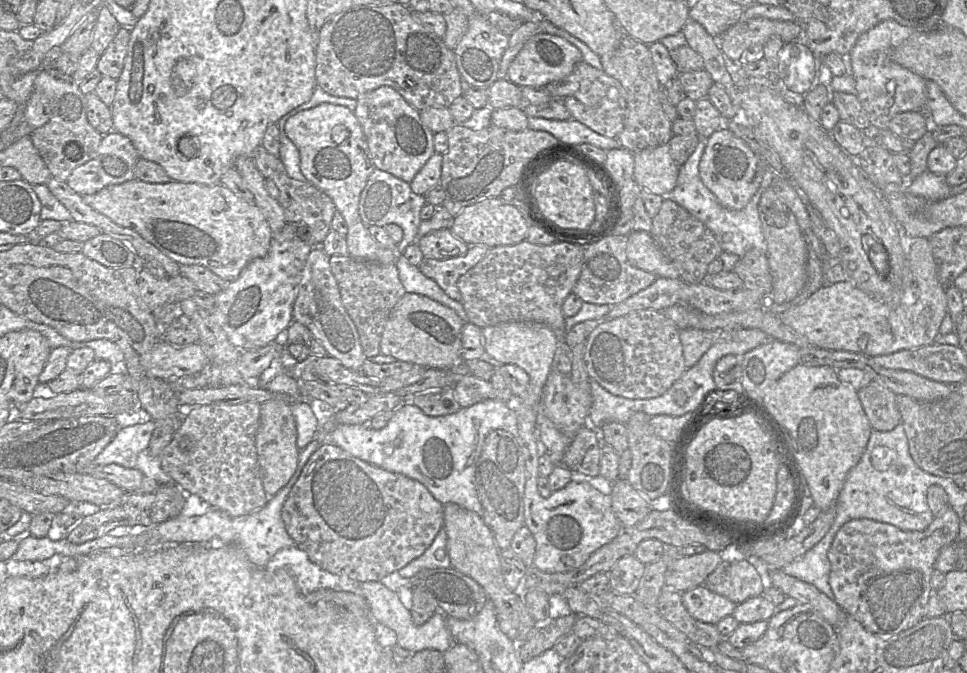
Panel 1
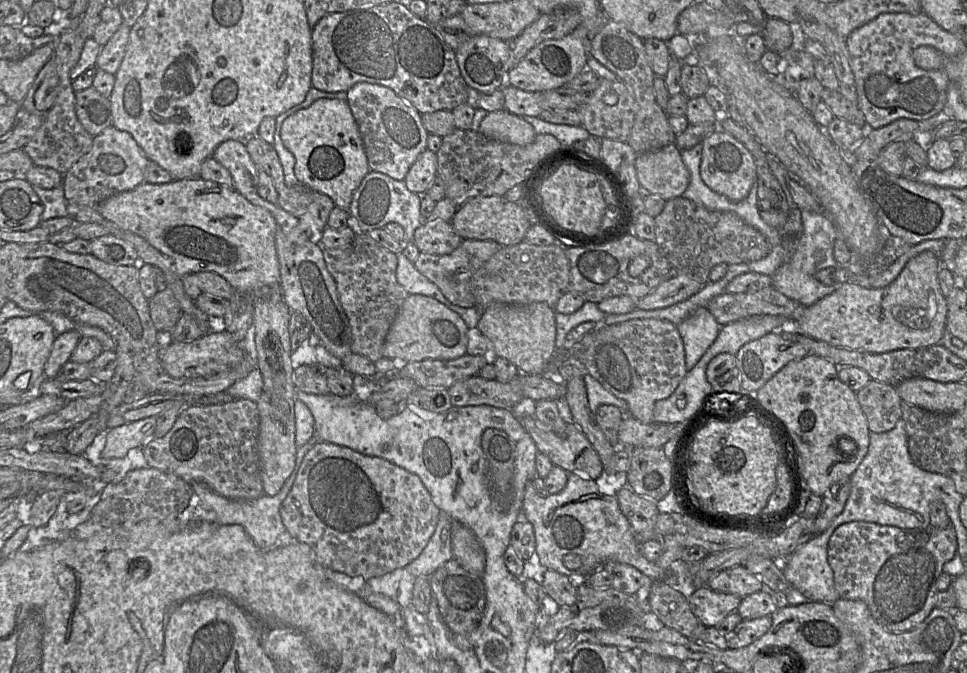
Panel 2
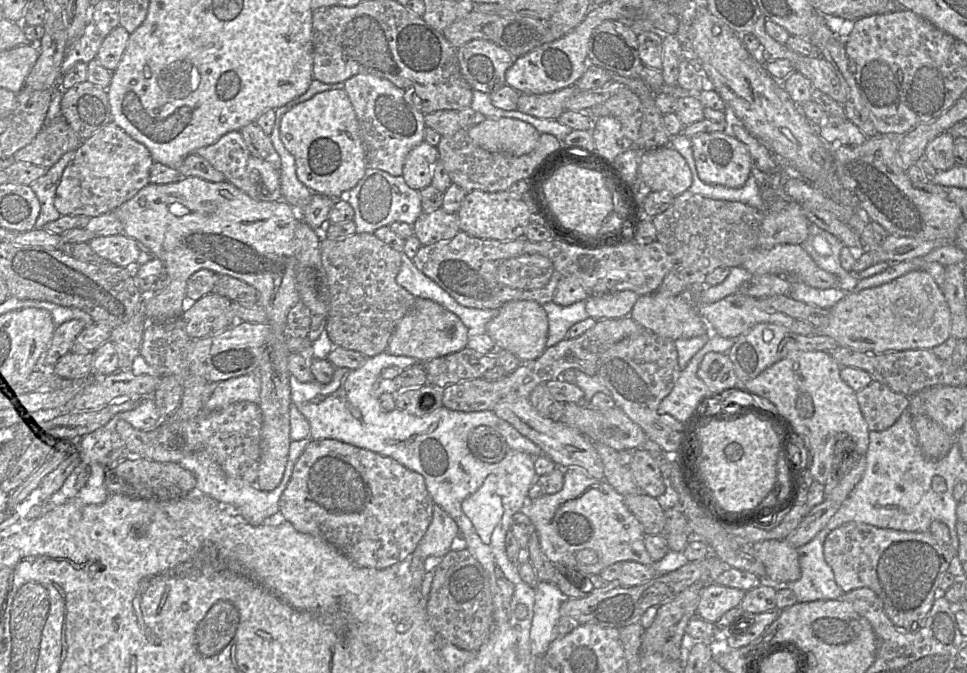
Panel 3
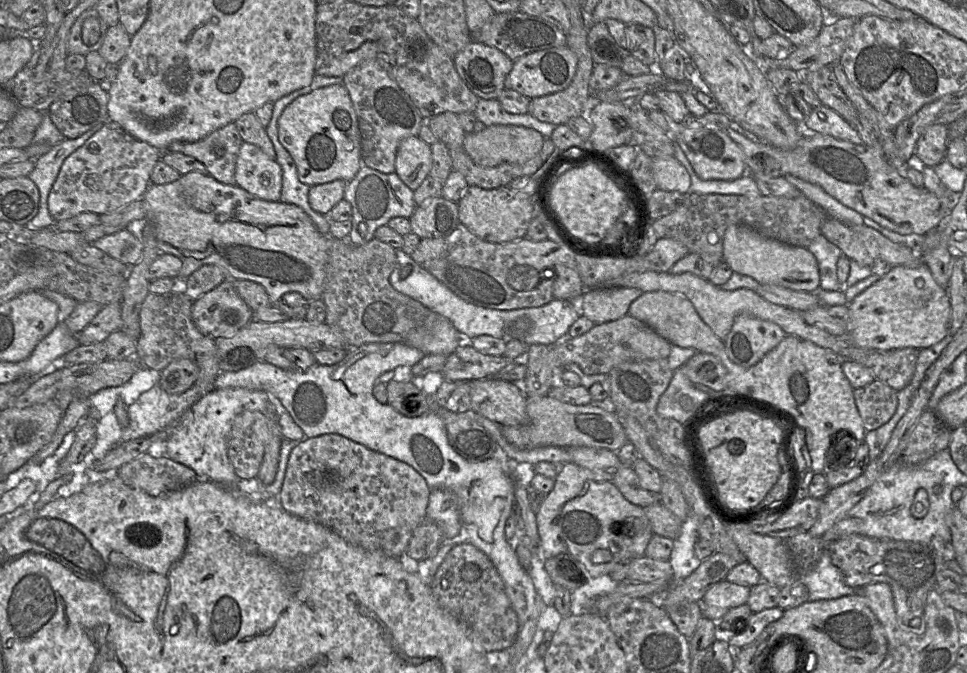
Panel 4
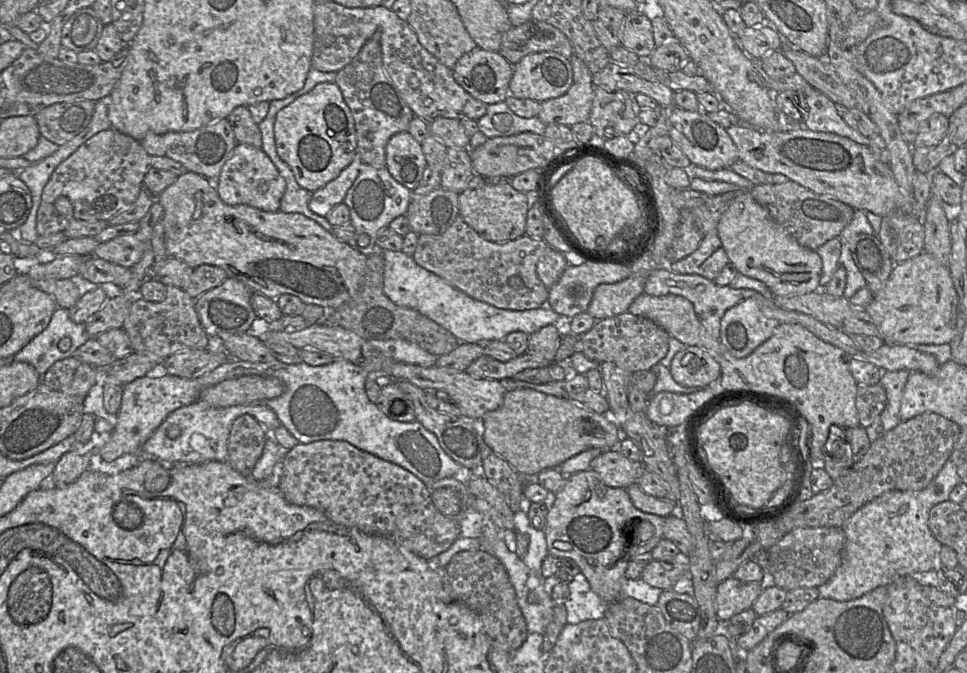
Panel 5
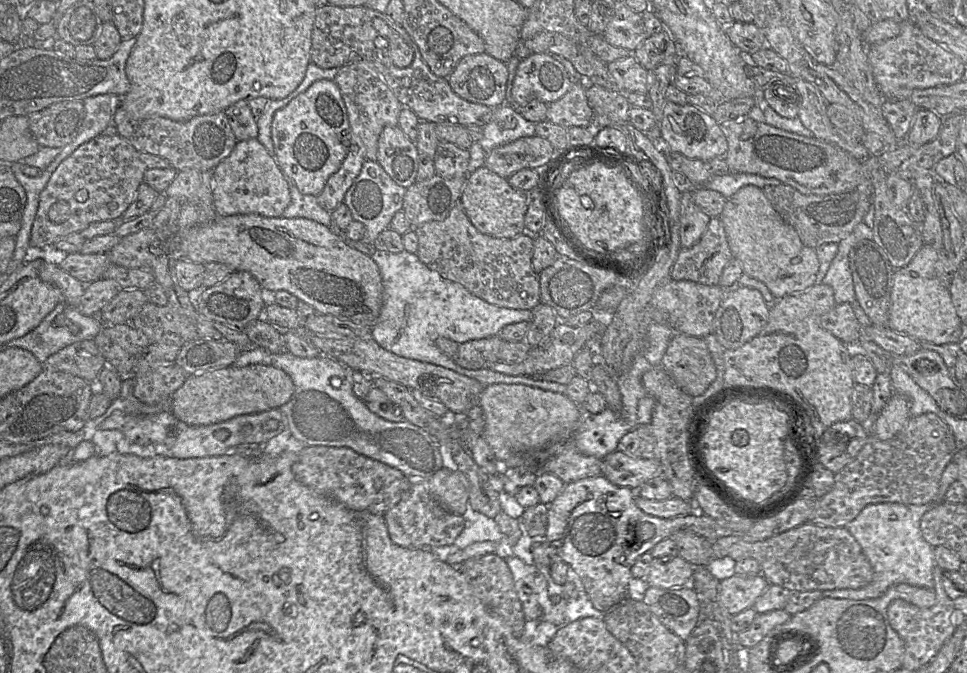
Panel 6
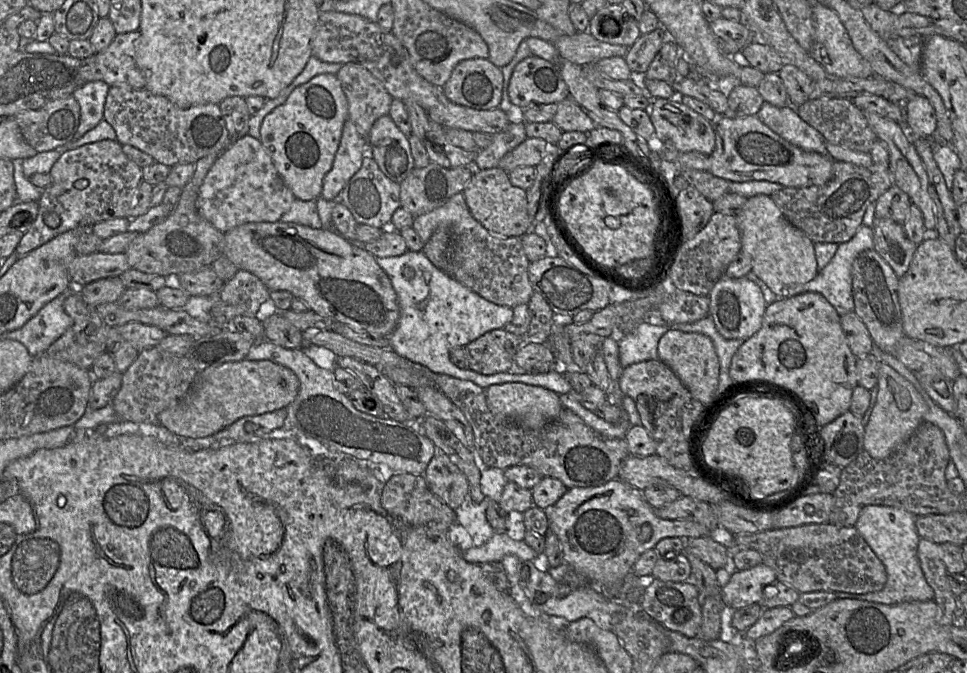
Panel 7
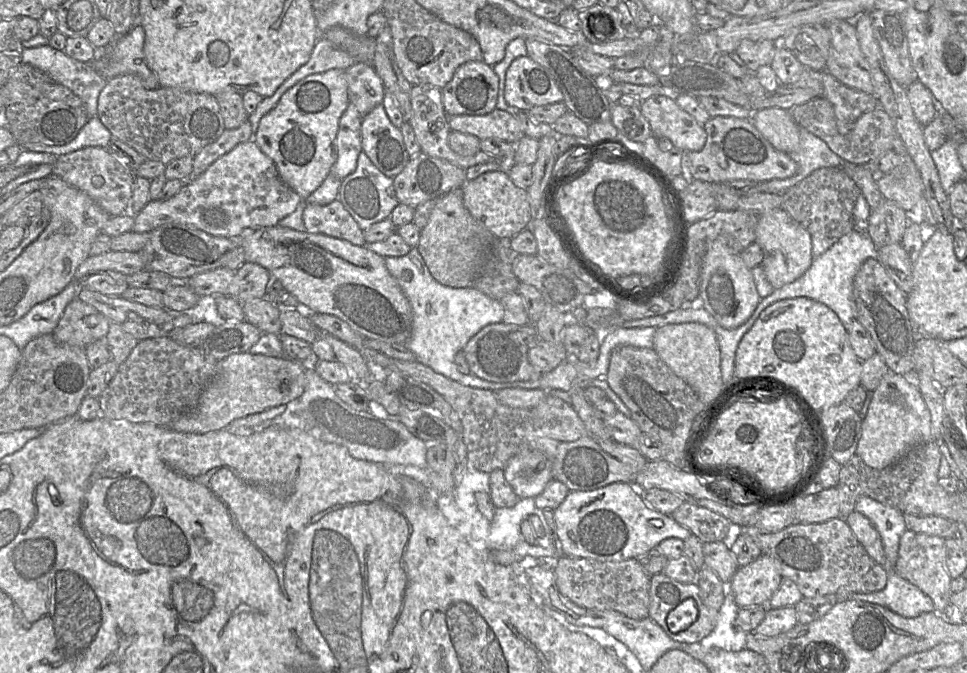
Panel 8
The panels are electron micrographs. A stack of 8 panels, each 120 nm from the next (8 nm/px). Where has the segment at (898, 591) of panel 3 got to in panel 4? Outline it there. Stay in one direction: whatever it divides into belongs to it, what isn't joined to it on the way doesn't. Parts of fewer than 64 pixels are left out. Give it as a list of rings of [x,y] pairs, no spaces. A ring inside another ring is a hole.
[[[849,534],[828,544],[832,563],[841,571],[852,588],[878,582],[887,583],[892,591],[895,611],[905,628],[919,627],[928,593],[936,588],[937,577],[946,561],[932,544],[872,538]]]

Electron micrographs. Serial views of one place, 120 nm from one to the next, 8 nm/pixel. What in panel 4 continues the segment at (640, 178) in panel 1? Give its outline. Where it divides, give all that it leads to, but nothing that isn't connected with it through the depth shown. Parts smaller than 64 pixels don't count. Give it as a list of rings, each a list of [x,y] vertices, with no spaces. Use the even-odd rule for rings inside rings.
[[[675,156],[652,157],[652,173],[656,187],[665,191],[689,192],[691,179]]]

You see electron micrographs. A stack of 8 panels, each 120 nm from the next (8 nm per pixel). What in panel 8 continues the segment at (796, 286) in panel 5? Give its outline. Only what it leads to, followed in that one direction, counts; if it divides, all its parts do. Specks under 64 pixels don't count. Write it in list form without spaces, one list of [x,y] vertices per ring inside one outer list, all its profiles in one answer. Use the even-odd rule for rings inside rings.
[[[782,208],[773,209],[758,217],[755,242],[763,250],[761,266],[774,289],[795,281],[811,266],[813,260],[811,234]]]

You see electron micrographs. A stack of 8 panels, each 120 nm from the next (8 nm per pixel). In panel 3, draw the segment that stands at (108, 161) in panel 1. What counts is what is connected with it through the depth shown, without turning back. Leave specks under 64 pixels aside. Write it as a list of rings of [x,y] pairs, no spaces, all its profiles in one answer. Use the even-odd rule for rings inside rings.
[[[111,121],[83,140],[76,149],[56,189],[55,208],[61,215],[89,218],[114,211],[150,183],[153,163],[147,147]]]

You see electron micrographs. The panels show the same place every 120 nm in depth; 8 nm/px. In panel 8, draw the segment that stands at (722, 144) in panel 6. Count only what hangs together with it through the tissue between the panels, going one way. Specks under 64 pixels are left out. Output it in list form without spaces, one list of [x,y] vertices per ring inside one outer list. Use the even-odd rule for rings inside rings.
[[[653,95],[642,101],[642,115],[650,124],[651,135],[655,138],[666,138],[672,145],[683,151],[700,151],[705,145],[707,133],[693,116],[683,110],[675,100],[665,95]]]

